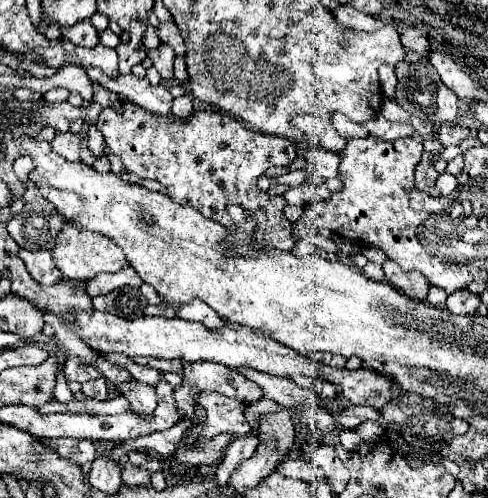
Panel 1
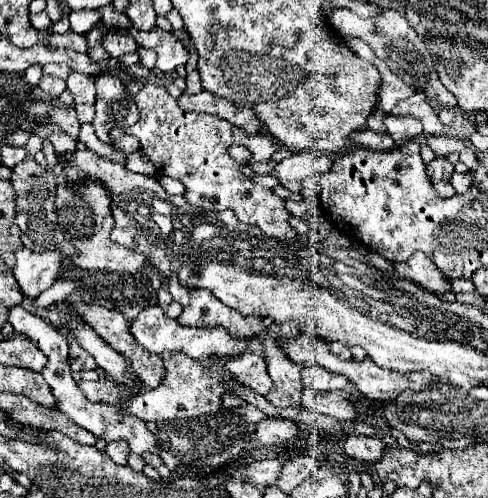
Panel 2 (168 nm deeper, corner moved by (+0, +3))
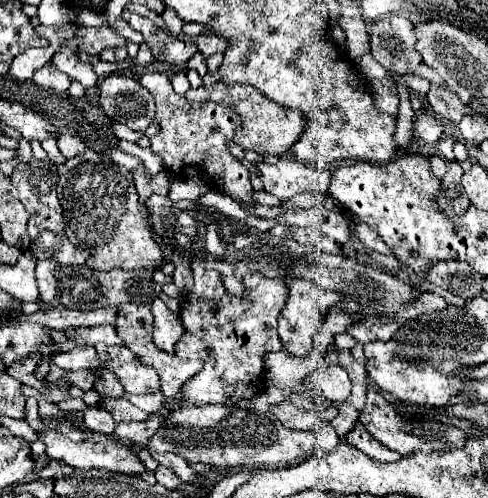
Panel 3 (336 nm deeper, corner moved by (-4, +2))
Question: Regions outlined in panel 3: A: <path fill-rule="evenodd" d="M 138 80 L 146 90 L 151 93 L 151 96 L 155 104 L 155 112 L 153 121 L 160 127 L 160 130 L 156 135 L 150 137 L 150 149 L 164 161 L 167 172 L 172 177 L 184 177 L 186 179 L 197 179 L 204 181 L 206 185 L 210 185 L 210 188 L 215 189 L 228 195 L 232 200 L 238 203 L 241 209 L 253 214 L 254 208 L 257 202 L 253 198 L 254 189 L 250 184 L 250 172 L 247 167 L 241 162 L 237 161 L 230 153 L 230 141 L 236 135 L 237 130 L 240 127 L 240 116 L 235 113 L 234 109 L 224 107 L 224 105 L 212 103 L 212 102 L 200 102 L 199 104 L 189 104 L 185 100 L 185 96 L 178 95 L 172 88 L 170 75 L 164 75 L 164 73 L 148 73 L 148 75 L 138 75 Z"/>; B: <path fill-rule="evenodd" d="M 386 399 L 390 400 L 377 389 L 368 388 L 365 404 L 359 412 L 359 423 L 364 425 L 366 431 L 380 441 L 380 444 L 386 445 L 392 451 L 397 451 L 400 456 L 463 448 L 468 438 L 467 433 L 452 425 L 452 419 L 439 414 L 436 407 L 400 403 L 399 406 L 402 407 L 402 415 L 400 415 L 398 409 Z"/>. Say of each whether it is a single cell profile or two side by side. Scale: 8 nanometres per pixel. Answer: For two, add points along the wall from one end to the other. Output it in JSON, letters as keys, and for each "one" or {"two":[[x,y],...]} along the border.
{"A":"one","B":"one"}

